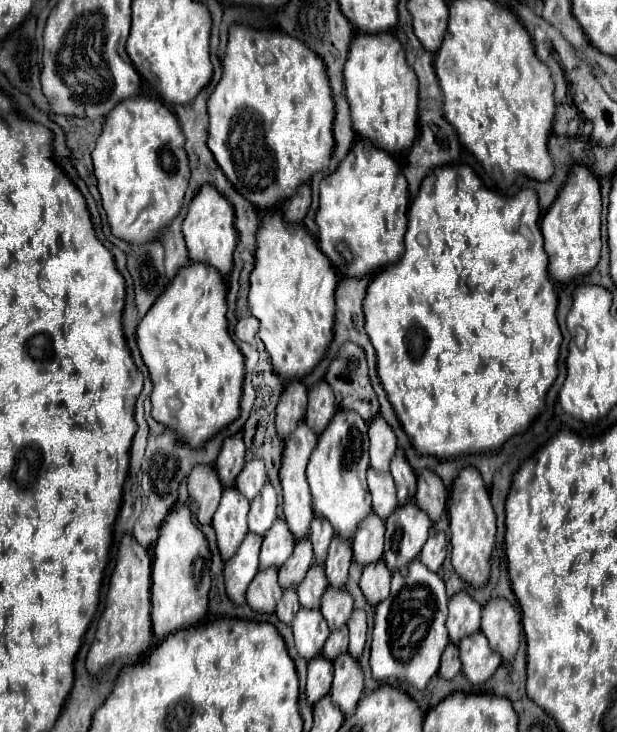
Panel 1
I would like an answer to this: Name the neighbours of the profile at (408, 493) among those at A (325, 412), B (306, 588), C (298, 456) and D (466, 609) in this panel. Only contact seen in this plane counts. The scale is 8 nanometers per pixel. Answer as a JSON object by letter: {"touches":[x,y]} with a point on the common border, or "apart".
{"A":"apart","B":"apart","C":"apart","D":"apart"}

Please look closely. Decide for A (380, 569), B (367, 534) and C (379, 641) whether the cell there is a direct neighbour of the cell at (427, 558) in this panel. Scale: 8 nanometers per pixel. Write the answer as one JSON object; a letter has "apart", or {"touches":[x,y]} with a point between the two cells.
{"A":"apart","B":"apart","C":{"touches":[426,565]}}

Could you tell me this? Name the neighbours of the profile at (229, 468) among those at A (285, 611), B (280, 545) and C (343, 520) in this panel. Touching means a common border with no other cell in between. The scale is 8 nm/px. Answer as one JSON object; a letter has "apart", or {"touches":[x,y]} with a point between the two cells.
{"A":"apart","B":"apart","C":"apart"}

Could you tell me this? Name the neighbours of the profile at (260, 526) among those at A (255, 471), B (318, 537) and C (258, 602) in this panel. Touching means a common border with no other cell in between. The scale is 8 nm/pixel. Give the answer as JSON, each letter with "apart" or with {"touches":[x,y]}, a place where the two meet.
{"A":{"touches":[259,492]},"B":"apart","C":"apart"}

